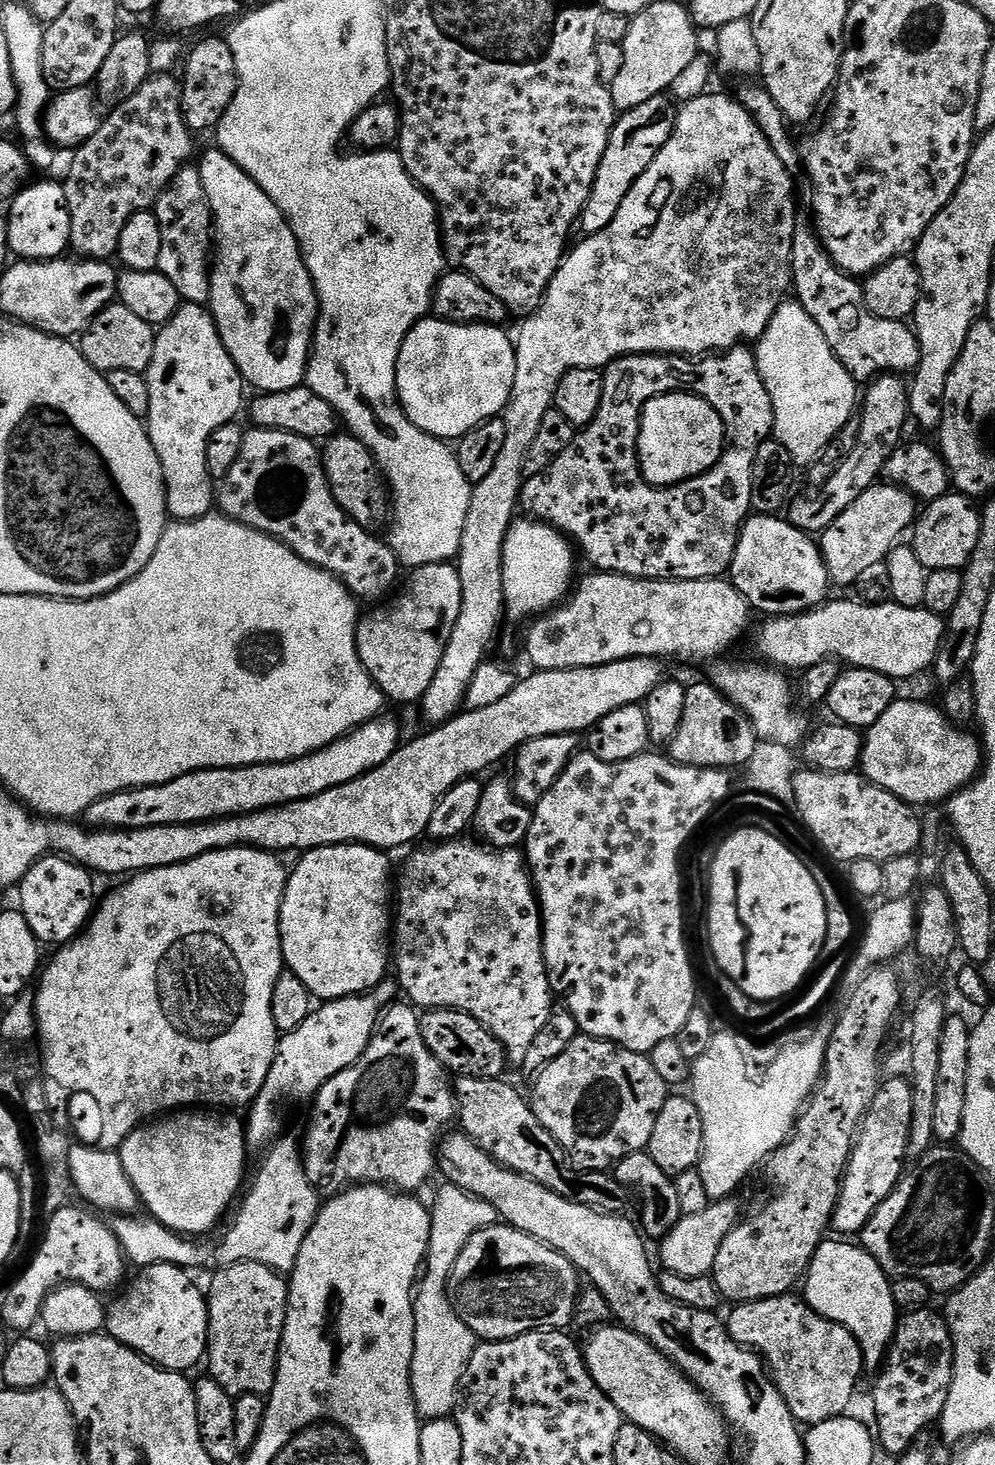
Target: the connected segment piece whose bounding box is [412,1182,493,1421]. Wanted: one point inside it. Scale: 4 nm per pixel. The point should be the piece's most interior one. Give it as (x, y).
(443, 1345)

